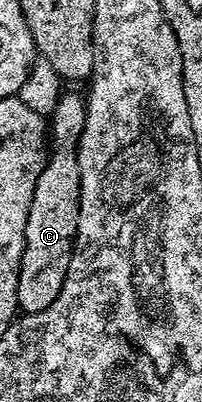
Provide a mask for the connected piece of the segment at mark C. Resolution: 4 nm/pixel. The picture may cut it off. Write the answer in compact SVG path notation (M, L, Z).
M70 91L60 96L57 107L49 114L49 156L47 166L37 179L37 187L33 187L29 223L25 223L25 251L17 279L17 303L23 313L45 311L45 307L61 295L61 283L65 283L69 271L81 199L81 175L75 152L79 150L86 114L84 98Z

